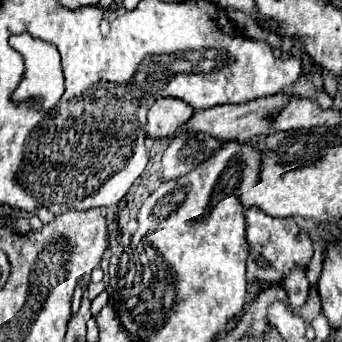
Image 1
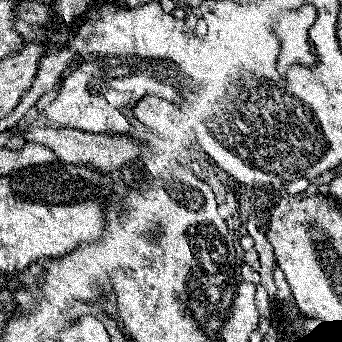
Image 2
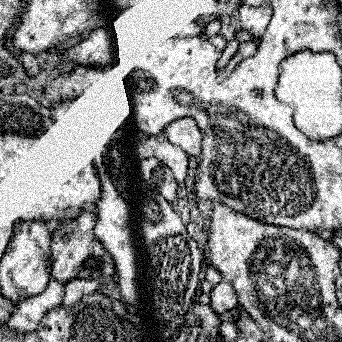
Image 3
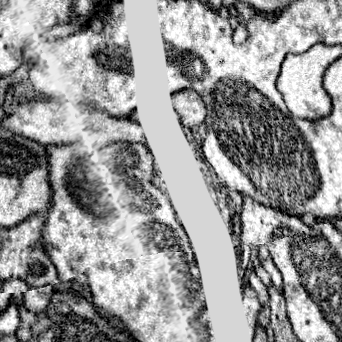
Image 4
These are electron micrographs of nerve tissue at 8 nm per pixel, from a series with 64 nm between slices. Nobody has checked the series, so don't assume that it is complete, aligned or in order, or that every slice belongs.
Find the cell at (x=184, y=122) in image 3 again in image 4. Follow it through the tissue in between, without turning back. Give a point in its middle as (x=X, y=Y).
(x=193, y=111)

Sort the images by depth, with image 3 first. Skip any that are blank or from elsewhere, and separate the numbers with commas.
3, 4, 1, 2

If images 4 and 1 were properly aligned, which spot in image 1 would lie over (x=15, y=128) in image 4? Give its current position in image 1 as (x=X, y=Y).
(x=314, y=120)

